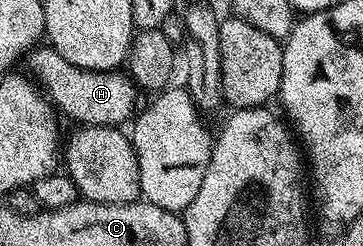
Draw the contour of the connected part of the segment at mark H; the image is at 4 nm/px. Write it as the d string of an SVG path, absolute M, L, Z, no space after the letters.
M36 48L29 55L30 73L34 81L45 91L48 99L64 115L83 126L122 127L122 122L130 123L136 113L135 94L137 86L126 73L114 70L86 70L69 64L65 56L50 48Z

